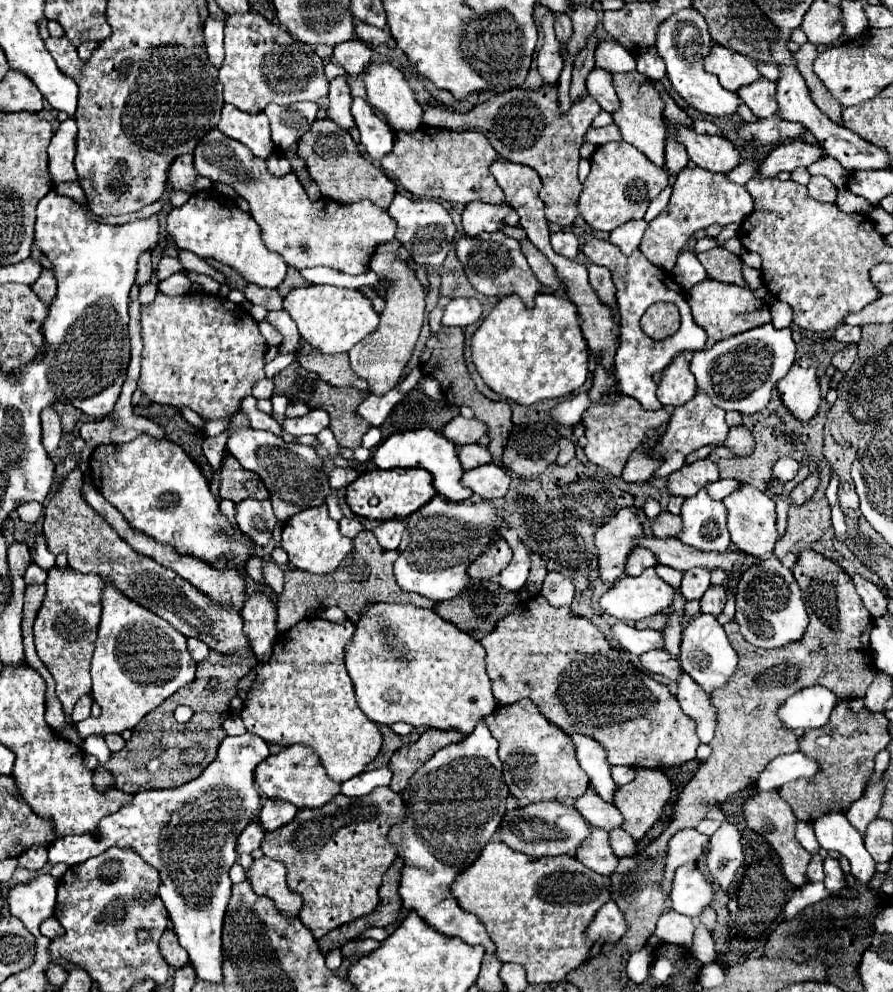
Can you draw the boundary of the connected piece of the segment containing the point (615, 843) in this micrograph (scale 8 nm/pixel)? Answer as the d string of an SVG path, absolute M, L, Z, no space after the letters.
M621 828L609 832L611 836L611 848L619 858L627 858L627 856L635 856L637 854L637 842Z

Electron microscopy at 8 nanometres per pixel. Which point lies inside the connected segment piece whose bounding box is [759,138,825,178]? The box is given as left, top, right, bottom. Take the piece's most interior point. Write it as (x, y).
(791, 155)

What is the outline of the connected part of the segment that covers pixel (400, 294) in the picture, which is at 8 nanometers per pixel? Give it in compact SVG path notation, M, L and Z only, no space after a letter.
M377 252L371 258L369 268L383 272L389 282L389 290L385 296L387 306L381 312L379 328L373 334L369 334L365 340L355 344L349 350L349 358L351 358L351 368L355 370L355 374L361 376L363 380L367 380L371 394L383 396L399 384L403 368L407 366L407 362L413 354L413 348L417 344L417 338L419 338L419 332L421 332L421 326L425 320L425 290L419 284L419 280L415 278L415 274L409 270L409 266L405 266L401 260L397 260L395 254Z

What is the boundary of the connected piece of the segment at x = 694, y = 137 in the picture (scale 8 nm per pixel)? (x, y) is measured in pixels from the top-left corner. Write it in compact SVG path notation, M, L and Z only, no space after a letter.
M667 122L667 130L677 142L681 142L685 146L689 158L699 168L727 174L741 162L739 152L733 146L733 142L729 142L723 136L699 134L699 132L695 132L693 126L669 124L669 122Z

